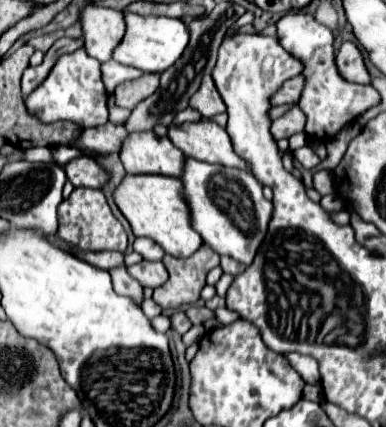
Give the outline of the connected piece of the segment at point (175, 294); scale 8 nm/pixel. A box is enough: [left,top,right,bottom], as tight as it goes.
[154,243,220,309]

